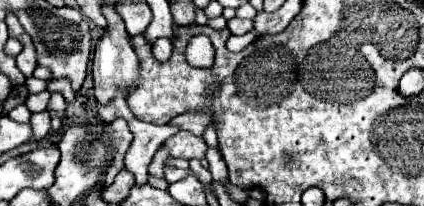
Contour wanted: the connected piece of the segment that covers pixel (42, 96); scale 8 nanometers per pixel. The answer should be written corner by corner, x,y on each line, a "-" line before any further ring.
42,91
42,93
38,93
38,95
28,95
26,107
28,107
32,113
44,111
46,105
48,105
48,99
50,99
50,93
48,93
48,91

